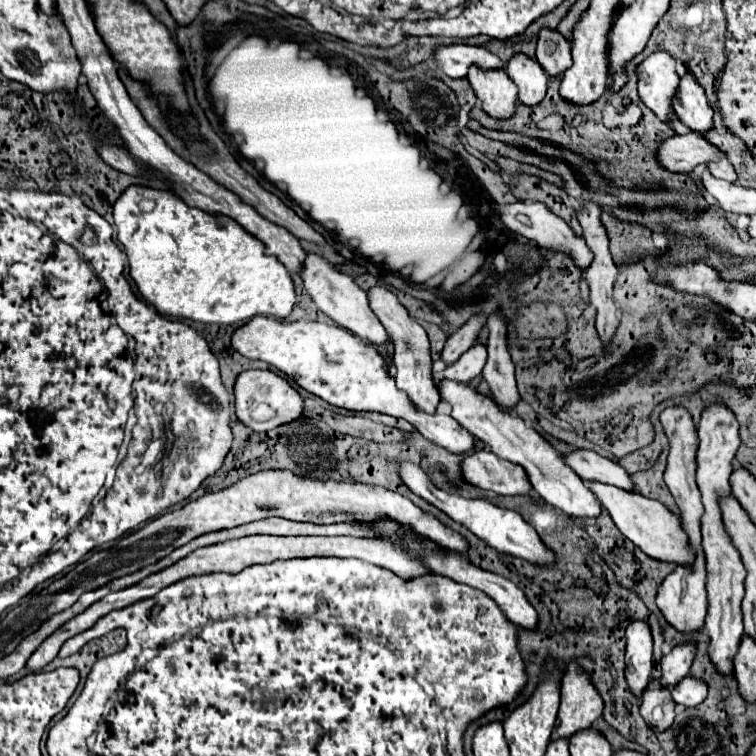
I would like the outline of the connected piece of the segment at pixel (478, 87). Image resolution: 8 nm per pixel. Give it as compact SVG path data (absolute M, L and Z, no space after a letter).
M472 66L468 80L476 98L480 100L482 110L488 116L506 120L516 114L518 90L514 82L510 82L510 78L504 74L504 70L478 70Z

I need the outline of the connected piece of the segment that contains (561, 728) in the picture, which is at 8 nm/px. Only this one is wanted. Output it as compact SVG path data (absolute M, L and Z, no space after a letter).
M570 670L562 682L562 704L558 710L558 724L554 726L552 740L572 738L580 730L588 730L596 718L602 716L602 698L598 698L598 690L586 682L586 674L578 674L578 670Z

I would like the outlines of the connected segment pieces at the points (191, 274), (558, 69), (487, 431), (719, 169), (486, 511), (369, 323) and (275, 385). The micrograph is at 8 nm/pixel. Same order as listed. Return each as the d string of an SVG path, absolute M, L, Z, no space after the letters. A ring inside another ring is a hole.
M144 186L126 188L114 204L114 224L118 228L118 240L128 254L130 276L144 300L154 304L164 316L234 324L246 322L258 314L286 318L294 306L296 294L288 270L274 256L264 254L262 244L256 238L250 238L250 234L246 234L240 226L234 226L234 222L218 226L210 214L202 214L202 210L188 206L170 190ZM148 200L152 202L152 208L144 208L144 202Z
M544 28L538 38L536 60L550 78L558 78L572 66L570 42L556 30Z
M450 380L442 382L440 396L442 400L452 404L452 418L456 418L460 426L464 426L476 438L480 438L500 458L520 464L526 470L532 488L556 510L578 518L596 518L600 514L600 502L594 496L594 492L564 462L564 456L522 418L500 410L492 398L478 394L476 390L470 390L466 384L460 382L450 382Z
M710 162L710 164L708 164L708 170L710 170L716 178L728 180L728 182L732 182L732 184L736 184L736 180L738 180L738 176L736 176L736 172L734 172L732 166L716 166L714 162Z
M398 462L398 474L400 474L400 480L404 482L404 486L410 492L414 492L416 496L424 498L426 502L430 502L438 510L446 512L452 520L464 524L470 532L474 532L478 538L482 538L494 550L504 552L504 554L512 554L512 556L518 556L518 558L524 558L528 562L540 562L540 566L542 566L542 562L554 562L556 560L542 546L542 540L536 534L536 530L528 522L524 522L518 512L502 508L502 506L496 506L496 504L492 504L488 500L470 500L470 498L462 498L458 494L448 494L448 492L440 490L438 486L434 486L434 482L428 478L428 474L414 462Z
M308 252L306 260L304 260L304 268L300 272L302 280L304 280L304 288L308 290L308 294L312 296L312 300L316 302L316 306L330 316L336 324L340 324L342 328L350 330L352 334L372 342L372 344L386 344L388 342L388 334L384 330L384 326L378 322L376 314L370 310L368 306L368 296L366 292L354 282L352 276L340 272L334 264L330 264L324 256Z
M246 370L238 376L234 386L236 396L236 416L254 432L268 432L276 426L290 424L304 416L304 400L290 386L290 382L270 370Z

